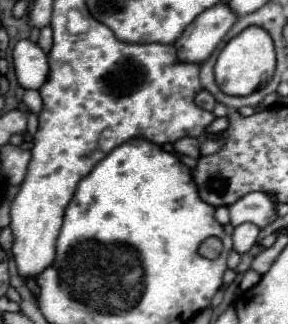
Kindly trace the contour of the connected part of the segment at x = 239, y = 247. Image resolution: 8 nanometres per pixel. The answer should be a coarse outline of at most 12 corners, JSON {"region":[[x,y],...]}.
{"region":[[253,223],[237,225],[233,231],[233,249],[247,253],[259,227]]}

